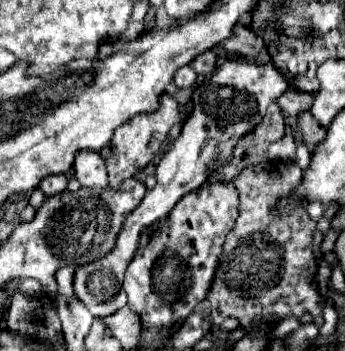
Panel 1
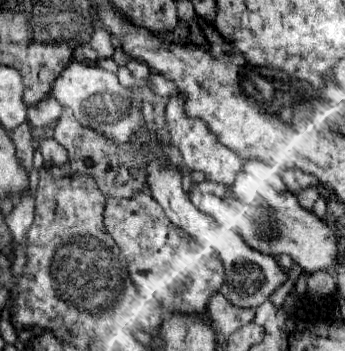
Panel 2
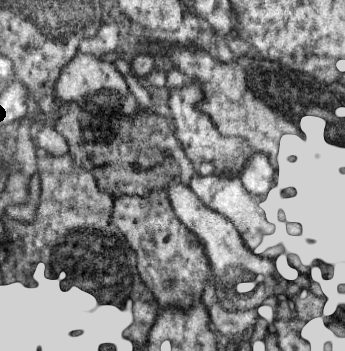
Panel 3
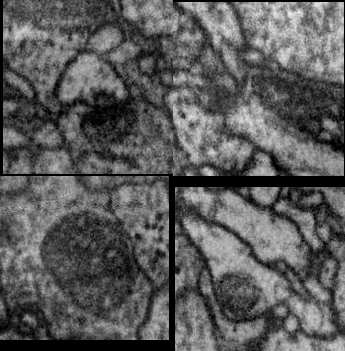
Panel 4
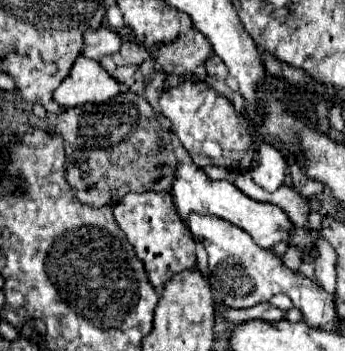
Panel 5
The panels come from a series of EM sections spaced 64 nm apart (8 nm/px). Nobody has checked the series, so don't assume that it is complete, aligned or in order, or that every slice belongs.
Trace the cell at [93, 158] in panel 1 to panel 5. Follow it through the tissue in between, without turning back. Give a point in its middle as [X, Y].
[269, 166]

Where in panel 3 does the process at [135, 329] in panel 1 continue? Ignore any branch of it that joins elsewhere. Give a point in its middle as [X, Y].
[229, 323]

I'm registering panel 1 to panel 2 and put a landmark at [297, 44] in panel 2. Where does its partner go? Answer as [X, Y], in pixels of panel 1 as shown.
[42, 38]

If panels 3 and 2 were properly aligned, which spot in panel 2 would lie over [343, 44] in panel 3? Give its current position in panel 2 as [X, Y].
[338, 50]

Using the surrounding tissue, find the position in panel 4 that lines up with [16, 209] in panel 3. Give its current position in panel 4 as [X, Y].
[12, 198]

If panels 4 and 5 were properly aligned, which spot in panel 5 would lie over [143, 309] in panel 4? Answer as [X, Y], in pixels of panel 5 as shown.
[147, 320]

